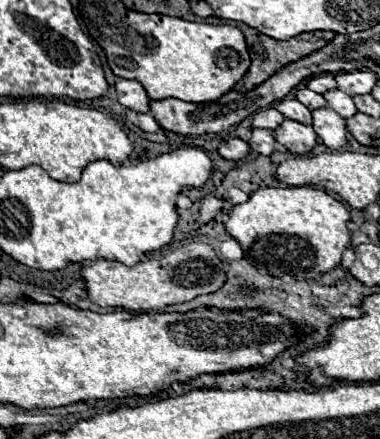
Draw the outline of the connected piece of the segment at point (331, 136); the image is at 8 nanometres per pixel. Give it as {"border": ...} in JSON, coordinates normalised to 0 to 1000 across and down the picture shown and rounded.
{"border":[[[876,246],[824,251],[824,296],[861,337],[892,342],[913,323],[913,278]]]}

